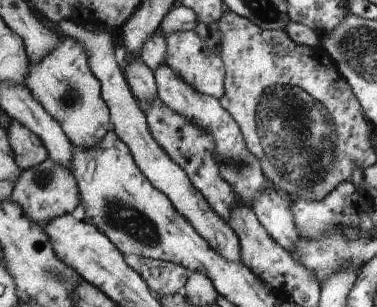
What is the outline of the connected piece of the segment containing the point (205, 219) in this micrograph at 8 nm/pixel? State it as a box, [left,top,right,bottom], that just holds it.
[58,19,242,263]

